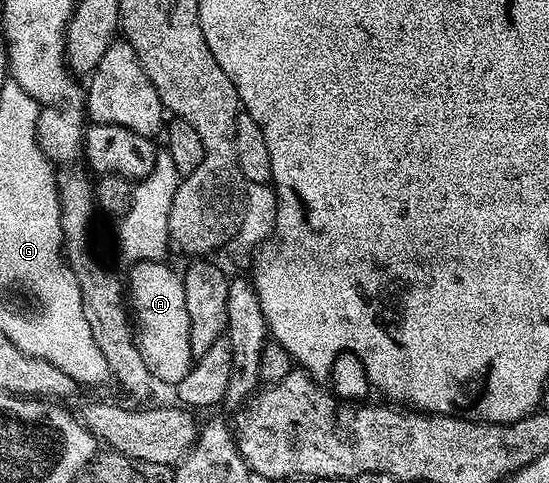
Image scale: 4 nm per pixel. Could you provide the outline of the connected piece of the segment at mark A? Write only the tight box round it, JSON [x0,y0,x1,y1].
[125,260,193,385]

